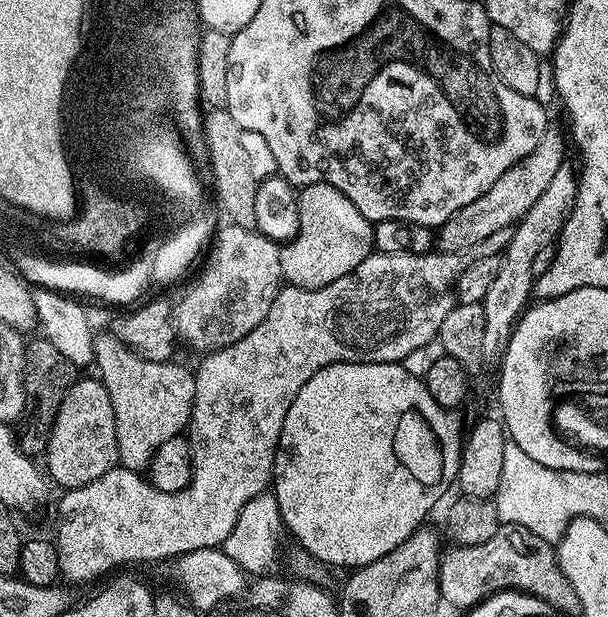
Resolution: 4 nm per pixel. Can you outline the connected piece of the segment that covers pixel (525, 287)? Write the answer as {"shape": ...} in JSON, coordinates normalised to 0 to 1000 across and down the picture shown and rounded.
{"shape":[[[931,266],[919,272],[919,279],[913,279],[906,298],[900,298],[900,305],[893,310],[893,318],[887,318],[880,331],[873,331],[873,337],[850,361],[842,389],[822,413],[821,441],[814,441],[814,454],[808,454],[808,467],[801,467],[801,480],[794,480],[789,489],[794,499],[793,588],[822,588],[850,517],[873,489],[880,455],[877,441],[880,413],[893,402],[914,394],[923,382],[923,371],[929,368],[929,360],[936,353],[936,345],[942,340],[949,323],[951,284],[939,269]]]}

